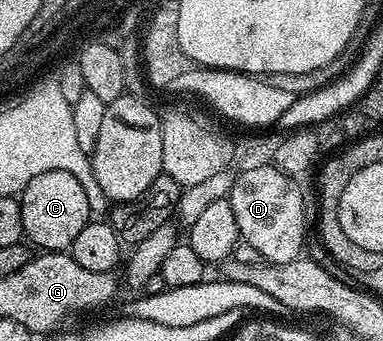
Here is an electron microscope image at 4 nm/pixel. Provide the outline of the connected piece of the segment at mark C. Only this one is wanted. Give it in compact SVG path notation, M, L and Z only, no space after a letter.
M53 170L40 172L40 176L28 180L20 195L20 220L25 241L31 247L39 246L37 249L42 252L66 252L80 228L92 221L92 215L80 180L72 172Z

